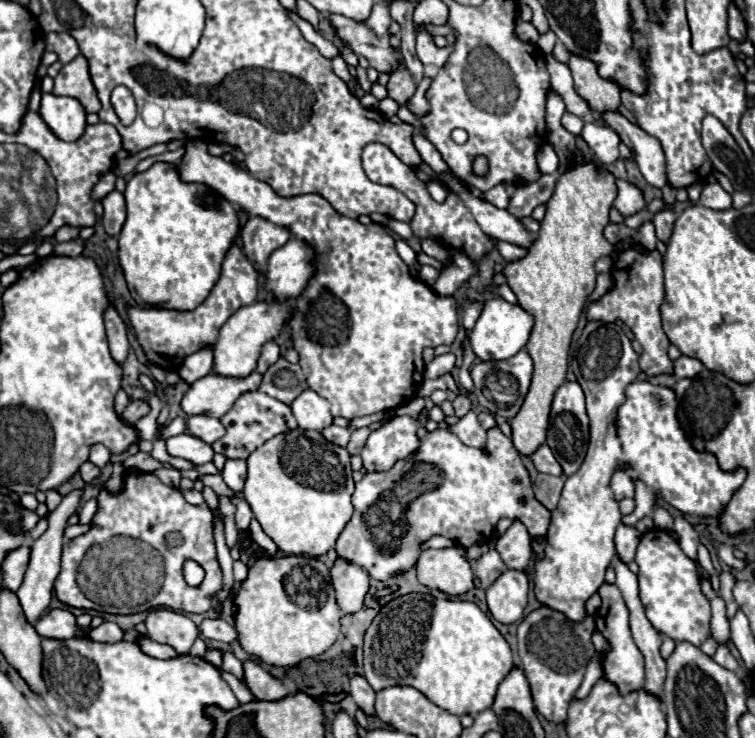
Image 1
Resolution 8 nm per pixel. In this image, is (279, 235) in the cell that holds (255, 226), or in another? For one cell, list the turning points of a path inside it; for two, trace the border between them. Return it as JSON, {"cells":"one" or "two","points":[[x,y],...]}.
{"cells":"one","points":[[265,227]]}

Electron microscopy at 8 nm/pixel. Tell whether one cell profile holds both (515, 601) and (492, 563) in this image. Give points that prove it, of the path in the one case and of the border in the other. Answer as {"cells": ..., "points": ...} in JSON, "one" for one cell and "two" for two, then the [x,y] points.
{"cells":"two","points":[[485,589],[488,589],[504,572],[506,572],[506,570],[509,569]]}

